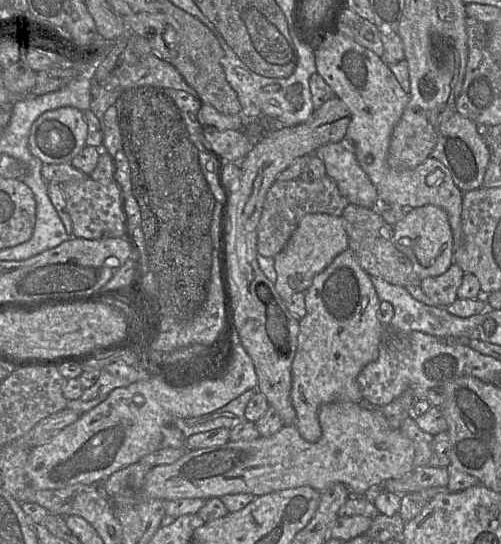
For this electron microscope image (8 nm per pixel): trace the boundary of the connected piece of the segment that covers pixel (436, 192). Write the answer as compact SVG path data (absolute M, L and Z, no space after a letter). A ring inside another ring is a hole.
M340 32L328 36L320 46L314 48L314 55L317 73L350 110L351 121L343 142L354 152L359 165L375 186L380 203L383 206L398 206L407 209L424 205L436 205L442 208L447 214L454 246L456 246L461 241L463 192L455 185L447 167L439 160L430 156L420 165L406 170L394 169L387 162L392 131L399 122L409 101L409 94L402 89L395 75L382 61L381 57ZM434 170L440 170L443 173L443 178L439 186L428 186L426 184L426 177Z

